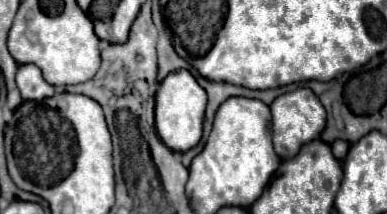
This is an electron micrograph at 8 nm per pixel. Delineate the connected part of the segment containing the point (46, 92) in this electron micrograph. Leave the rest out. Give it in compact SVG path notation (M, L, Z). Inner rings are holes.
M33 64L19 66L17 86L19 86L19 90L21 90L23 100L41 102L41 100L45 100L45 98L49 98L49 96L55 94L55 88L43 80L39 68L35 68Z

